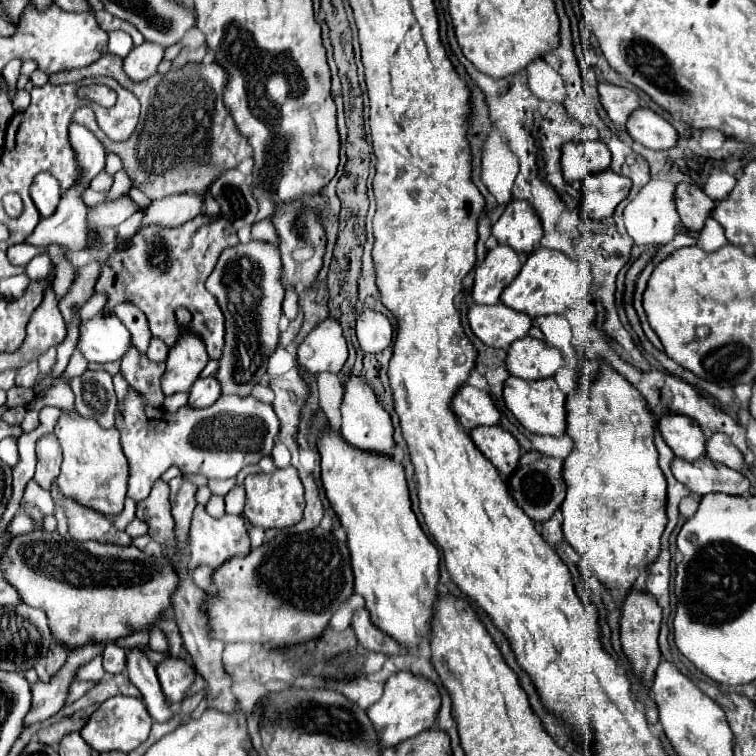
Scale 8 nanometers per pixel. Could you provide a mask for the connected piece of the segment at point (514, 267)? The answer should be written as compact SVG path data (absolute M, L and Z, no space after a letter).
M497 244L475 268L471 296L477 304L495 304L507 284L521 270L521 258L511 246Z

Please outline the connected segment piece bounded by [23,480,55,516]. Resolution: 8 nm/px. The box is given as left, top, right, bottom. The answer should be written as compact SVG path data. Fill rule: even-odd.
M29 480L27 488L25 488L25 494L23 494L23 500L25 500L27 504L37 506L37 508L43 512L43 516L53 514L55 502L53 502L51 494L49 494L47 490L43 490L43 488L41 488L41 486L39 486L35 480Z

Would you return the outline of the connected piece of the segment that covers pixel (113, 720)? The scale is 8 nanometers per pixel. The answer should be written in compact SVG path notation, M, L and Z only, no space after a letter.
M113 696L105 700L89 718L89 722L81 730L81 738L97 752L109 752L109 750L121 750L131 752L141 742L147 740L151 730L151 716L139 698L129 696Z

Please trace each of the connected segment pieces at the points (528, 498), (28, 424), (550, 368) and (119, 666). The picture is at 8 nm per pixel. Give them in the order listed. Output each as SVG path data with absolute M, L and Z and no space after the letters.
M527 452L519 460L517 470L523 470L523 494L515 498L523 512L537 524L549 520L565 498L565 482L561 478L563 462Z
M31 409L26 412L25 418L21 423L24 433L34 430L39 425L39 412Z
M525 336L509 346L505 366L511 376L525 380L539 380L553 376L563 366L563 356L557 348L543 340Z
M116 641L109 642L103 650L103 668L111 674L125 672L125 652L121 646L117 646Z

